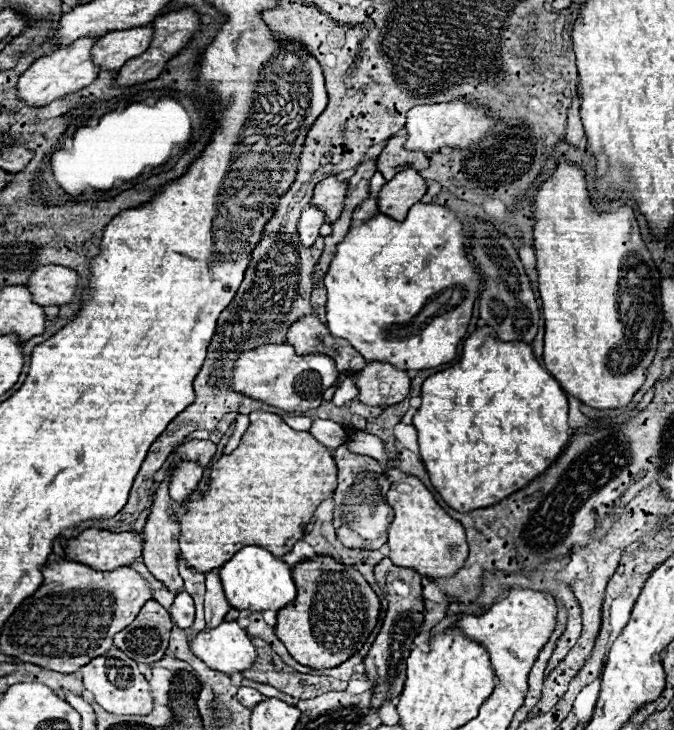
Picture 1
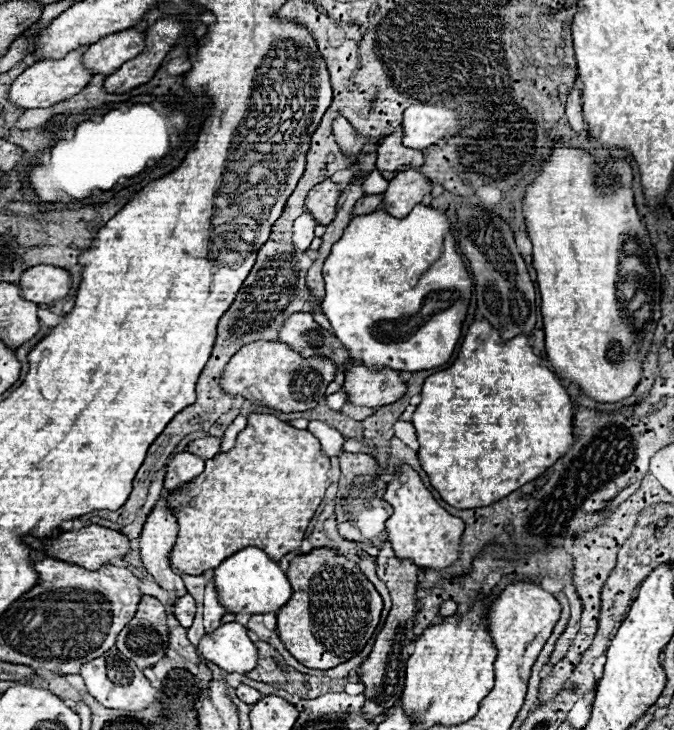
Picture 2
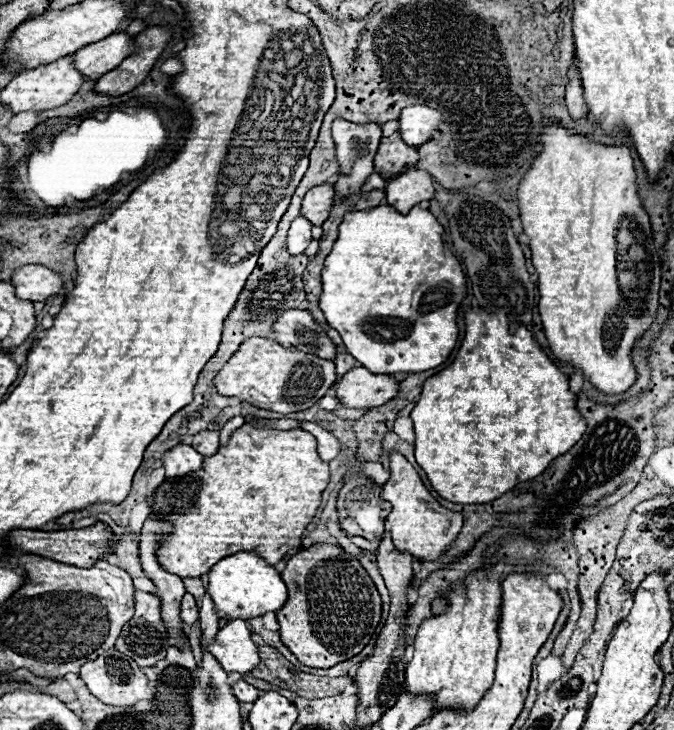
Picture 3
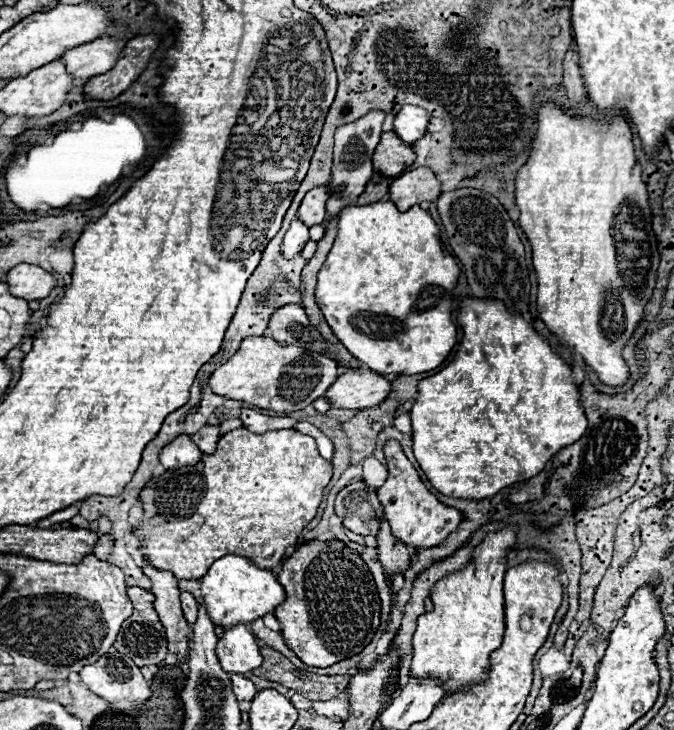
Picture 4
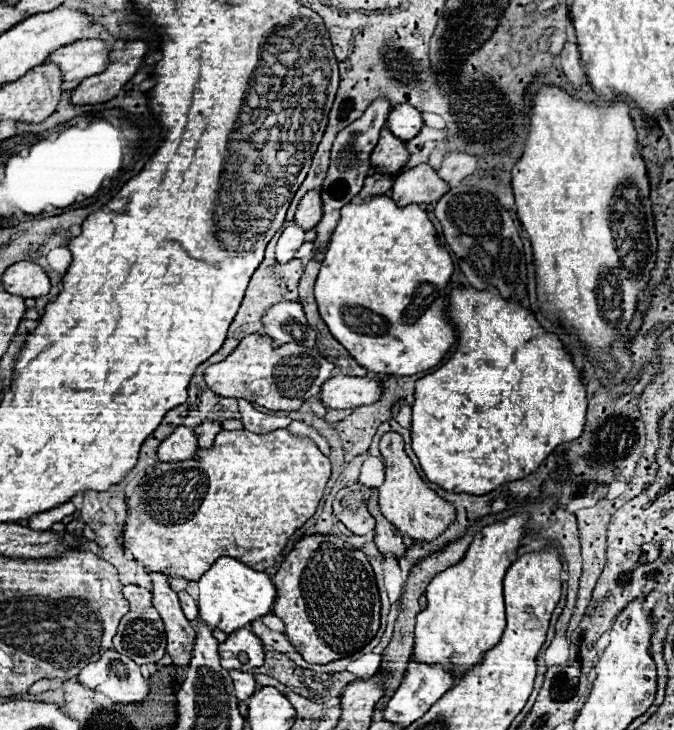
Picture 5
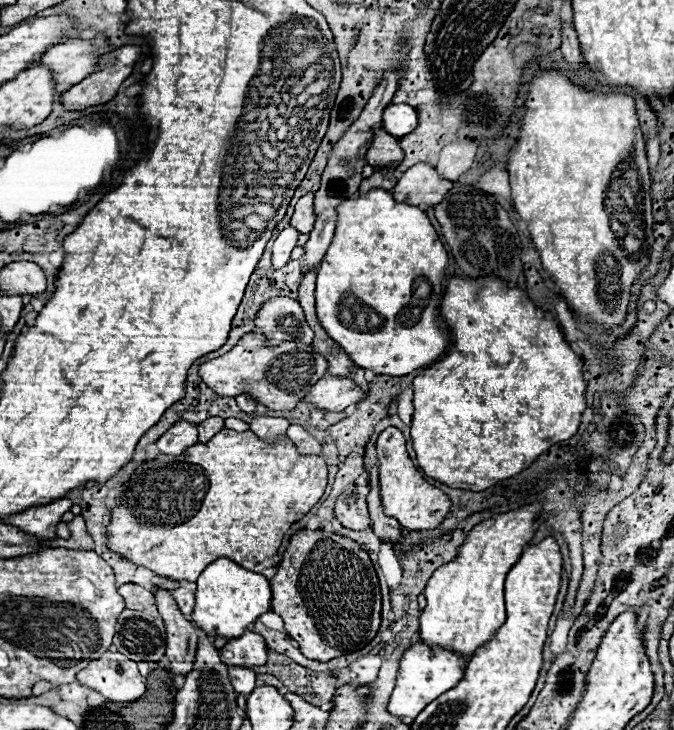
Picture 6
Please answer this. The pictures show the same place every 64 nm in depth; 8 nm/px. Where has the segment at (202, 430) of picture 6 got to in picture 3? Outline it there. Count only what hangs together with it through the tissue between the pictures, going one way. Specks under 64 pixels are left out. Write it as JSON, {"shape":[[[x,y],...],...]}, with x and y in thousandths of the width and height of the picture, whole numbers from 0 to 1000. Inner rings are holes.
{"shape":[[[315,589],[294,592],[288,600],[288,616],[294,616],[300,625],[315,625],[326,614],[326,595]]]}

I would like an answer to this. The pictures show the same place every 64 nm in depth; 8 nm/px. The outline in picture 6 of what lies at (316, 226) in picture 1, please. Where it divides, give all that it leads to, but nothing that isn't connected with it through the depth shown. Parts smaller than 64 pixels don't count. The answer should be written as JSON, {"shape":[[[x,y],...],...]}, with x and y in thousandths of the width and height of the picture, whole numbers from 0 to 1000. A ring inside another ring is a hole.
{"shape":[[[427,310],[424,315],[415,318],[415,323],[409,326],[409,332],[404,337],[404,362],[407,362],[407,367],[418,367],[418,364],[427,362],[430,345],[442,334],[442,323],[445,323],[445,318],[433,310]]]}

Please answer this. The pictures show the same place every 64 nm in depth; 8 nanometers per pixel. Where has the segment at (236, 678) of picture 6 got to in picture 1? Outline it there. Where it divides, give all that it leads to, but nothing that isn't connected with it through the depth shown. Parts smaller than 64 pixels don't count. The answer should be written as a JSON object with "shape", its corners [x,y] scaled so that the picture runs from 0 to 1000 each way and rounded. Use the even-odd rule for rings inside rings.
{"shape":[[[356,940],[356,945],[353,945],[353,962],[359,964],[359,967],[365,967],[365,970],[377,970],[383,962],[389,962],[389,959],[395,959],[383,945],[377,945],[377,942],[362,942],[362,940]]]}

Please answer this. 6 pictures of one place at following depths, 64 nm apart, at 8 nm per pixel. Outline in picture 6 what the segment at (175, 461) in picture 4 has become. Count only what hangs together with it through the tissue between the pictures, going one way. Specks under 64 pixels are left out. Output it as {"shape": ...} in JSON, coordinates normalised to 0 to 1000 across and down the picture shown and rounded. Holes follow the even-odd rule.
{"shape":[[[258,581],[258,586],[252,586],[252,592],[246,592],[243,597],[234,600],[231,611],[237,616],[237,622],[252,622],[252,625],[267,625],[276,619],[276,614],[288,611],[294,605],[294,589],[291,581]]]}

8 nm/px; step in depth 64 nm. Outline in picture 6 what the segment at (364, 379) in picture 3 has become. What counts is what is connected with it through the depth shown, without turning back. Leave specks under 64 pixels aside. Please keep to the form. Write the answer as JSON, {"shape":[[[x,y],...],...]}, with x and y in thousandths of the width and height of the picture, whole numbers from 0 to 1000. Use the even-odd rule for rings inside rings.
{"shape":[[[490,515],[466,526],[454,551],[478,559],[481,564],[507,564],[522,553],[534,553],[537,548],[543,548],[543,542],[546,540],[534,529],[528,529],[525,521]]]}

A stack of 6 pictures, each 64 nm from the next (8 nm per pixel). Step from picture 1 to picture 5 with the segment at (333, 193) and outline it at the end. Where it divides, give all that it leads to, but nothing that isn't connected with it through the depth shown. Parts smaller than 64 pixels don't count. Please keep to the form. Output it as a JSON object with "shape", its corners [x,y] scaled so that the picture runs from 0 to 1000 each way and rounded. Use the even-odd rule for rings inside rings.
{"shape":[[[466,258],[466,260],[454,263],[454,268],[445,274],[436,304],[439,304],[442,310],[460,315],[460,312],[466,312],[475,301],[478,301],[478,260],[475,260],[475,258]]]}

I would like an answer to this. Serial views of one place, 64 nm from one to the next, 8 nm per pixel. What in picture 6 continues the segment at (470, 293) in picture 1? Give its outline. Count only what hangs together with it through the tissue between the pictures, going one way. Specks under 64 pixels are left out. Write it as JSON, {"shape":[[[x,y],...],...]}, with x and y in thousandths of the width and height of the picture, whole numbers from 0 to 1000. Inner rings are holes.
{"shape":[[[549,260],[540,268],[531,268],[525,274],[513,274],[510,279],[501,282],[501,304],[499,304],[499,321],[496,329],[481,351],[481,356],[472,364],[472,381],[469,381],[469,430],[472,438],[478,441],[478,447],[484,449],[484,455],[513,479],[513,485],[525,493],[525,499],[531,499],[534,504],[552,507],[558,512],[573,512],[573,515],[602,515],[620,504],[632,504],[641,496],[647,496],[659,479],[668,474],[668,458],[665,449],[659,449],[650,438],[650,425],[653,425],[653,414],[659,405],[659,378],[662,378],[662,367],[665,367],[665,345],[659,342],[656,332],[650,332],[650,321],[641,310],[641,304],[635,301],[629,288],[620,288],[617,282],[605,282],[605,279],[591,279],[579,263],[573,260]]]}

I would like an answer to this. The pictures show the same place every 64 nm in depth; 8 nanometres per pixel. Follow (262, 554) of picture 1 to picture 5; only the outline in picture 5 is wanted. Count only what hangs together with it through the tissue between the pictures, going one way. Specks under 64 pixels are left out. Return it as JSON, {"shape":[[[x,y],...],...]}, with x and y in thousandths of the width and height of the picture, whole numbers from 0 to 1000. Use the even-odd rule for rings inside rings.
{"shape":[[[341,762],[323,764],[312,775],[312,781],[303,784],[303,789],[294,795],[294,803],[297,803],[297,819],[294,819],[297,847],[306,849],[312,860],[326,860],[335,868],[362,860],[371,852],[401,841],[412,814],[404,792],[395,784],[383,784]]]}

